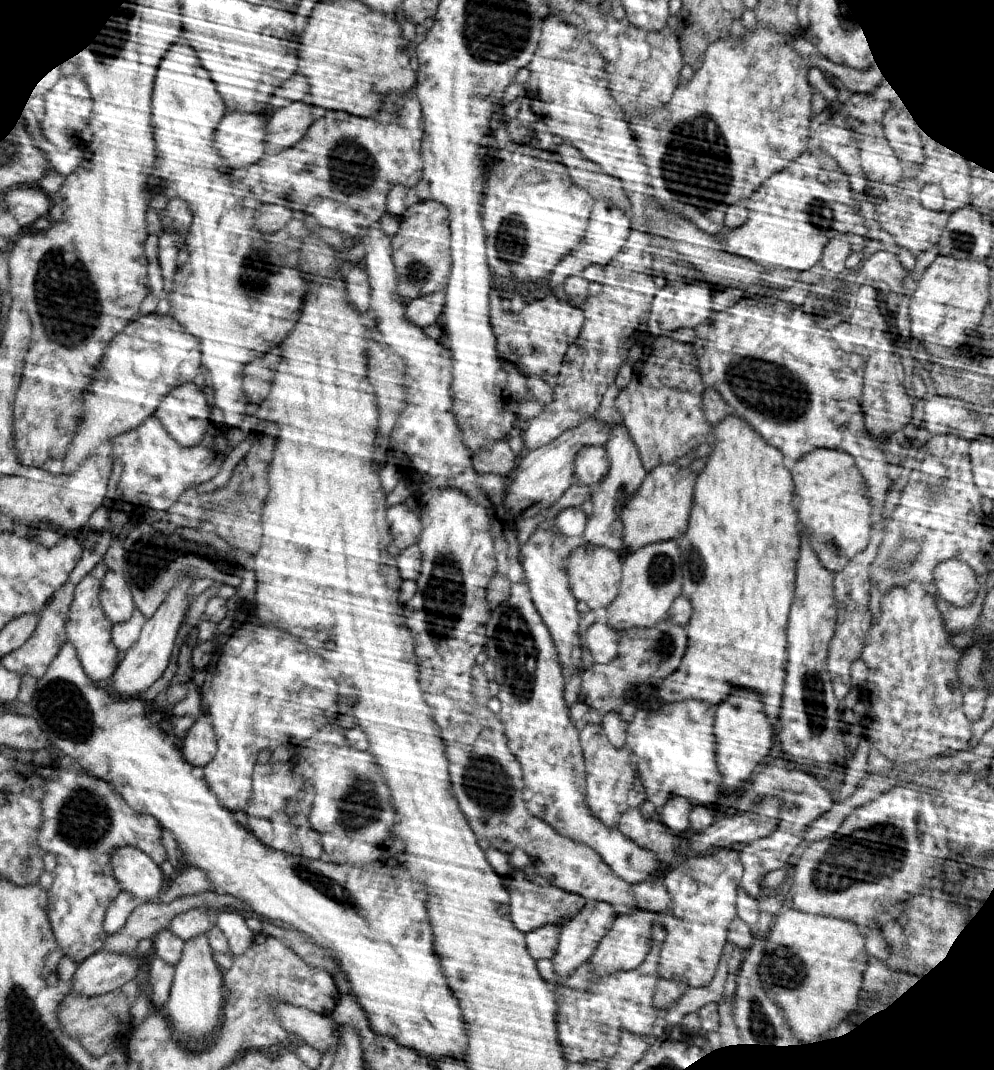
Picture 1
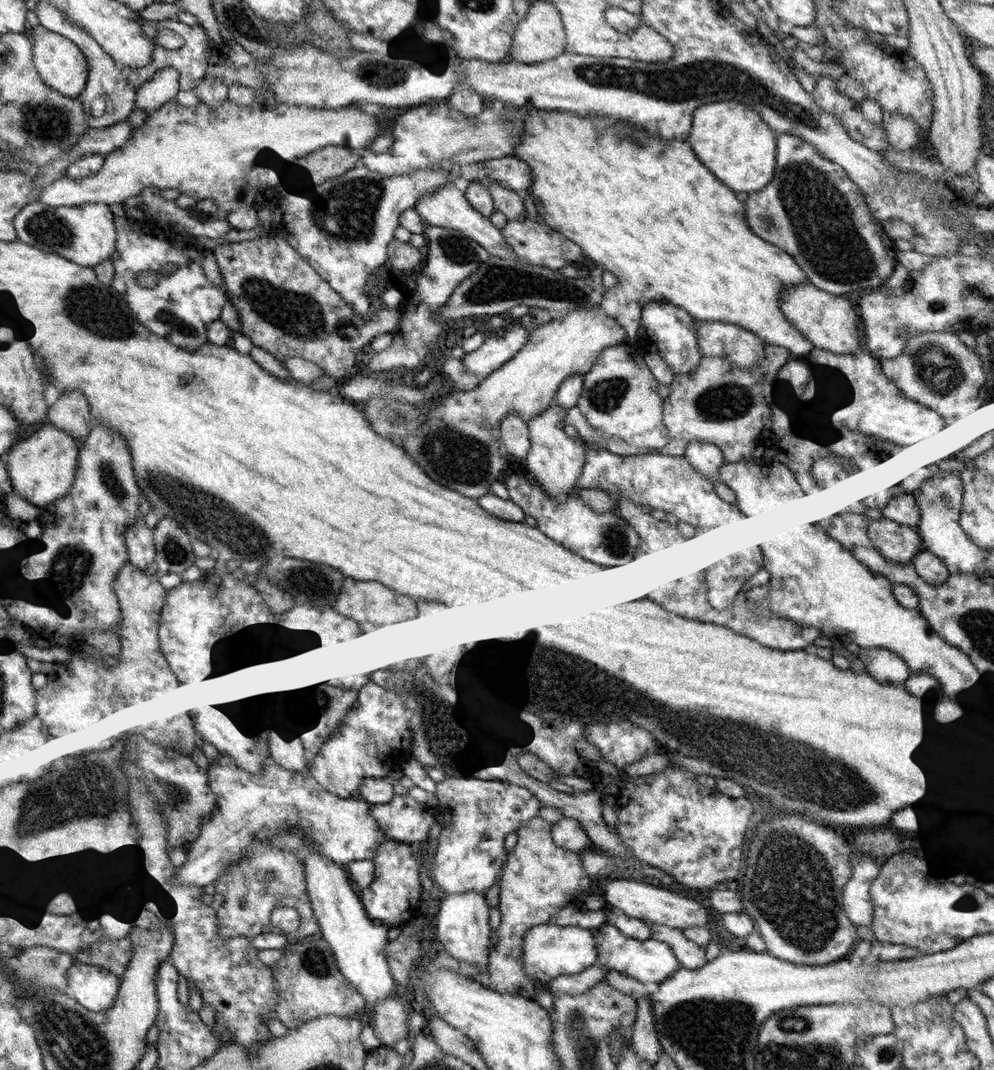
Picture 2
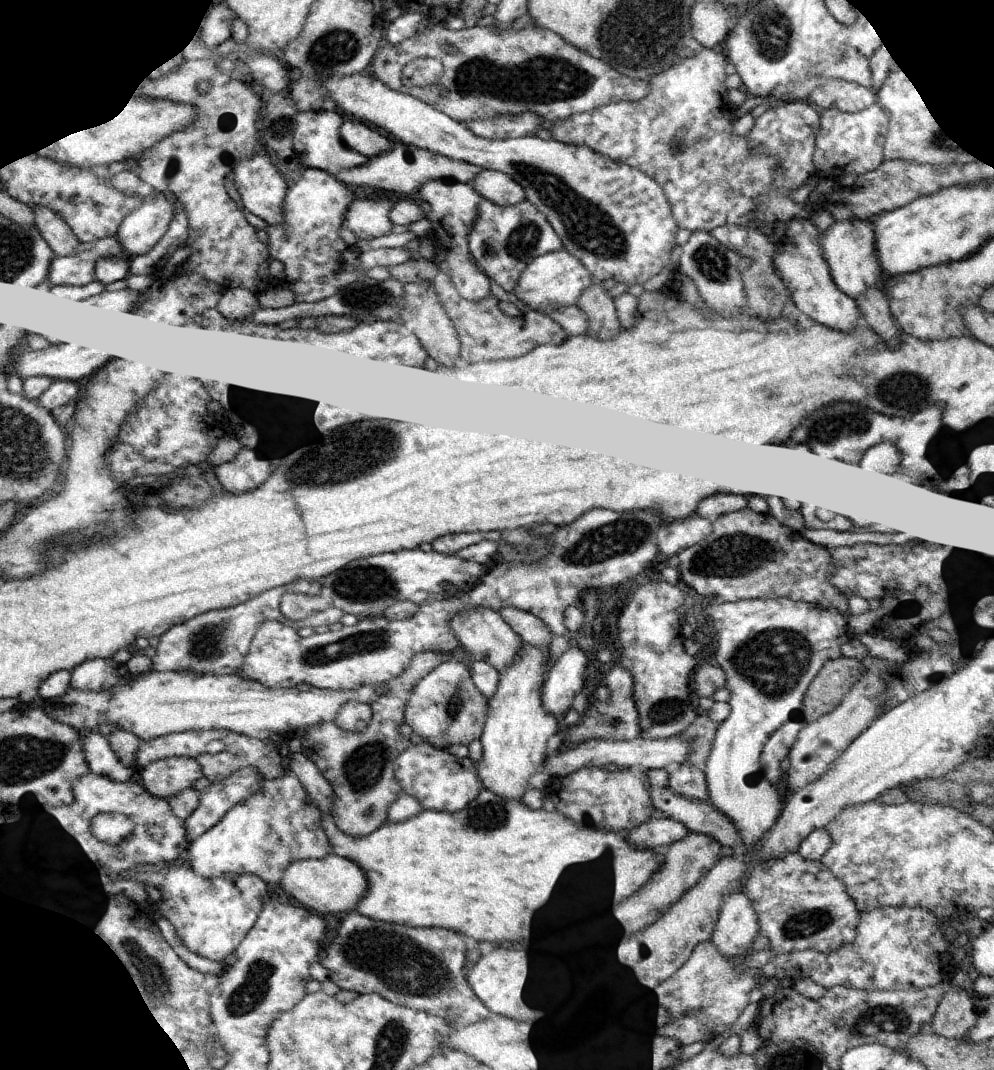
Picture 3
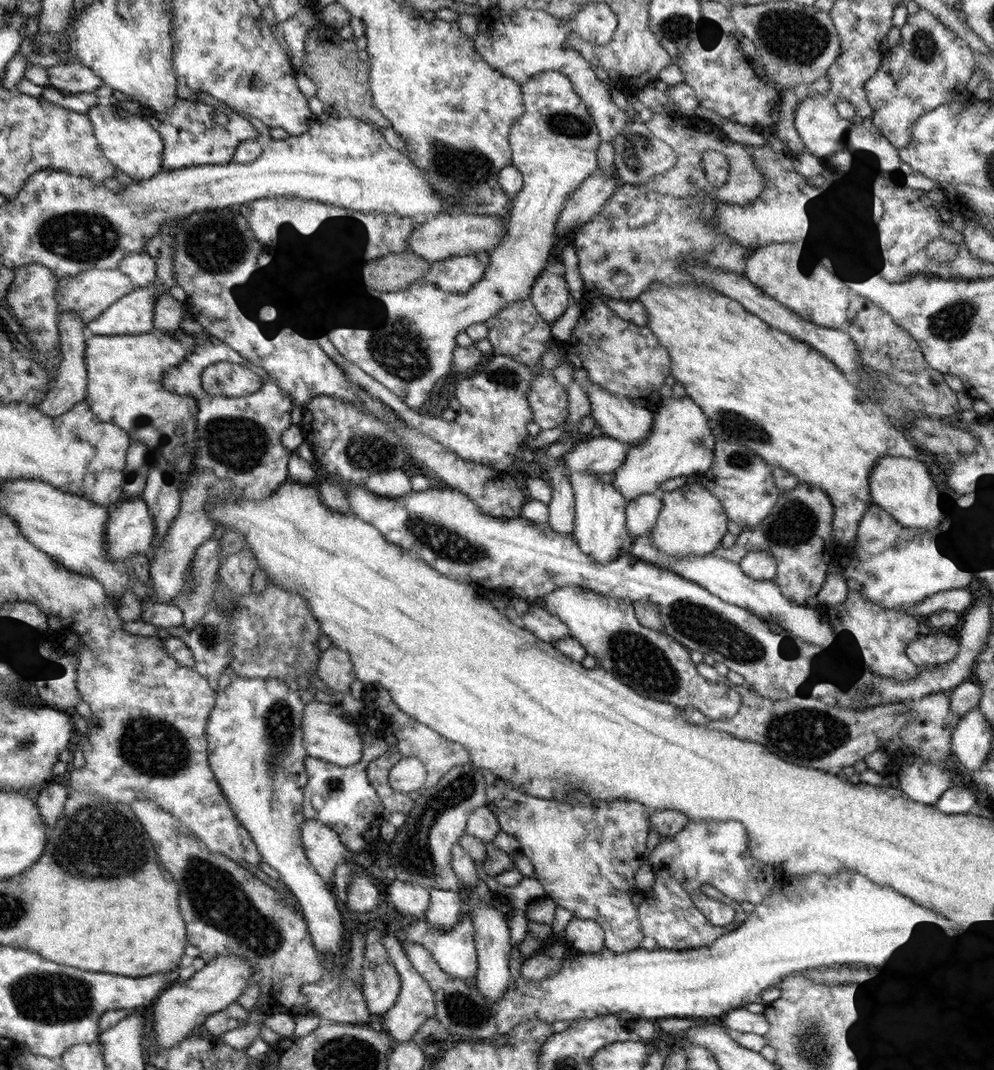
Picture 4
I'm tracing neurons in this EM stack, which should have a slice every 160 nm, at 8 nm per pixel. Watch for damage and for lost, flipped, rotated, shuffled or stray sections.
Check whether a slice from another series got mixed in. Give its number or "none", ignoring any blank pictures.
none

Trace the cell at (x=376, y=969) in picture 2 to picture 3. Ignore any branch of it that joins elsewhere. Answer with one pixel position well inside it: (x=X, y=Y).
(x=615, y=219)

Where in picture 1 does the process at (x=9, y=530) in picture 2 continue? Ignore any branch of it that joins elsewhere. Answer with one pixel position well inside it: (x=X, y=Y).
(x=69, y=105)

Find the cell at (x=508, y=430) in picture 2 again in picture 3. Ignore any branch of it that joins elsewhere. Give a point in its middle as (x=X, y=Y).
(x=529, y=629)

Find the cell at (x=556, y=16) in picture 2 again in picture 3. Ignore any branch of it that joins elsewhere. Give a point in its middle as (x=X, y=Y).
(x=735, y=930)

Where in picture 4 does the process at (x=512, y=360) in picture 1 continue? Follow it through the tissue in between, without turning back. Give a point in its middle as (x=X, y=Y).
(x=494, y=412)

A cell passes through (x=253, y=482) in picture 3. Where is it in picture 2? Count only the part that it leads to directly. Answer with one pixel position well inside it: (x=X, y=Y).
(x=621, y=743)

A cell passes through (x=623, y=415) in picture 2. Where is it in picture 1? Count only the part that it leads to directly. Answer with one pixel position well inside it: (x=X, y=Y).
(x=594, y=573)

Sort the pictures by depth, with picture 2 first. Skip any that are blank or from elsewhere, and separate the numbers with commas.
2, 3, 4, 1

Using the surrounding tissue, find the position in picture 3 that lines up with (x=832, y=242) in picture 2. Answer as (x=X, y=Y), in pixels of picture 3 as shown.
(x=388, y=954)

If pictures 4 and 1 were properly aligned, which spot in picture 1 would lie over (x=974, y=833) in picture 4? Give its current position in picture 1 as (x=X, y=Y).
(x=525, y=979)

